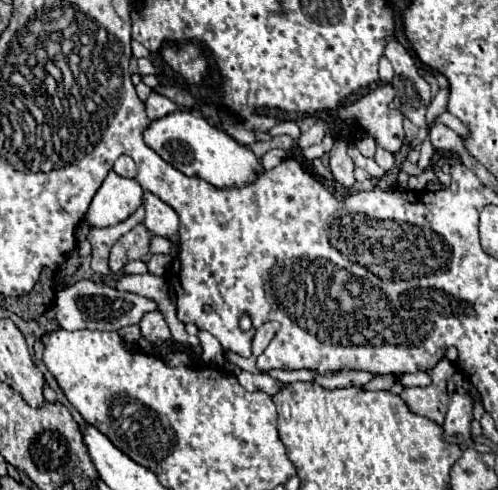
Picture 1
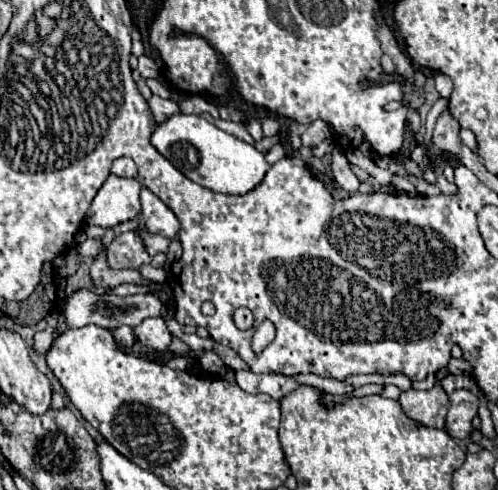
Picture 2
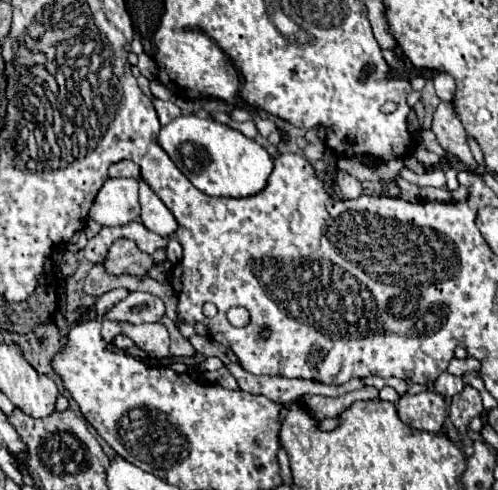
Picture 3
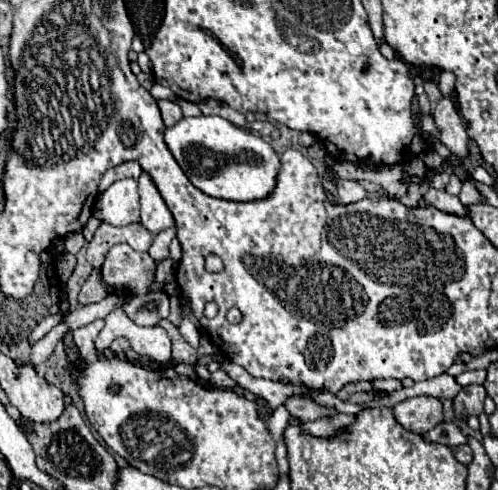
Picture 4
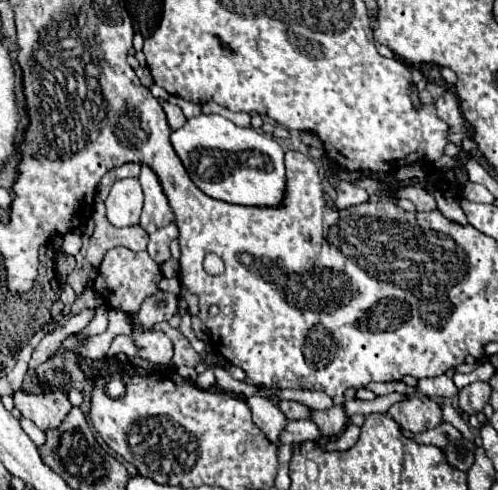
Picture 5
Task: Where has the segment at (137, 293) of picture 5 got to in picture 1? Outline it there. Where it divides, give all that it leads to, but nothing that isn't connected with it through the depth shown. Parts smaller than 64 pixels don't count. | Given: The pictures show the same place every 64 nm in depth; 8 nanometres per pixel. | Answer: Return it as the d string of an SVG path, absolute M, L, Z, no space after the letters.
M138 224L128 234L120 236L118 242L110 250L110 268L122 270L128 262L134 262L134 260L148 262L152 258L148 250L150 238L152 238L152 232L148 232L144 224Z

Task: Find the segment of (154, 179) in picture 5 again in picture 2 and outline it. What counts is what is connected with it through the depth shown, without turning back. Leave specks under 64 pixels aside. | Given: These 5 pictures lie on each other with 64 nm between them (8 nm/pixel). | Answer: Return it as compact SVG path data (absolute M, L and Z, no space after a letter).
M142 186L140 192L140 204L142 204L142 222L148 232L160 234L166 238L174 238L180 230L180 222L174 216L174 212L146 186Z

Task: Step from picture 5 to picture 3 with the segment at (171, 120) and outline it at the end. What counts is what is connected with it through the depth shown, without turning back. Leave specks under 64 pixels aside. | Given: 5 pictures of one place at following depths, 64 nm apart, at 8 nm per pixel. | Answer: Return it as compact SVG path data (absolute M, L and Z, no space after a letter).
M154 98L152 102L154 102L154 108L156 108L156 112L158 112L158 118L160 118L160 124L162 124L162 126L168 124L168 120L174 120L176 116L182 114L182 110L180 110L174 102L162 102L162 100L158 100L158 98Z

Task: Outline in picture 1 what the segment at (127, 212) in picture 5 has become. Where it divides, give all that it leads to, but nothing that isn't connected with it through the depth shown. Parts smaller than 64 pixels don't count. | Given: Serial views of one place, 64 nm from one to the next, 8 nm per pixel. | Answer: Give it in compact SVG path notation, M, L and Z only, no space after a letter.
M110 172L98 188L86 220L90 226L116 226L130 218L142 204L142 186L132 180Z

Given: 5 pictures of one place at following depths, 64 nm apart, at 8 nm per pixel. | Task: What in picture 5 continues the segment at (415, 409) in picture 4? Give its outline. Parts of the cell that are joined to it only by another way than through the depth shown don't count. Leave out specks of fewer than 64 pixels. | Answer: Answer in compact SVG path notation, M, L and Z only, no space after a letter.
M416 394L402 402L396 402L394 406L390 406L388 414L402 428L406 428L410 432L424 432L424 430L436 428L442 422L440 406L422 394Z

